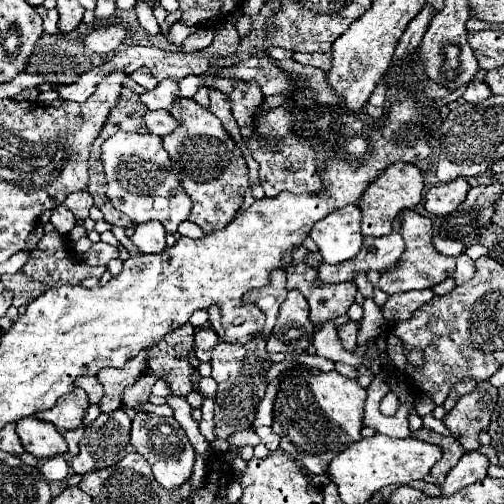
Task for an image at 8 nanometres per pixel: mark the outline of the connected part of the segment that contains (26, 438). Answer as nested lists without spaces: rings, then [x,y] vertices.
[[[23,417],[17,423],[17,435],[27,453],[35,455],[37,459],[53,457],[67,451],[67,441],[55,429],[53,423],[39,421],[37,417]]]

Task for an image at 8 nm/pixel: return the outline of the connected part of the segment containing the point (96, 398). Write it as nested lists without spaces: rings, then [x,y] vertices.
[[[79,377],[75,381],[75,385],[87,391],[91,403],[99,403],[101,401],[101,397],[103,397],[103,385],[97,381],[97,377]]]

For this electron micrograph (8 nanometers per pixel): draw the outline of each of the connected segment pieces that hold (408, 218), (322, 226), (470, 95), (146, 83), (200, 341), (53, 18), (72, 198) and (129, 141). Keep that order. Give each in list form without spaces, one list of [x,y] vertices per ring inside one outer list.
[[[405,209],[403,223],[401,223],[401,235],[405,239],[407,249],[403,253],[403,261],[393,273],[387,273],[387,275],[383,275],[379,279],[377,289],[385,291],[387,295],[405,293],[405,291],[413,291],[413,289],[431,289],[433,285],[437,285],[437,283],[441,283],[441,281],[445,281],[447,277],[453,275],[455,259],[435,251],[433,241],[431,241],[431,227],[433,227],[431,217],[421,215],[421,213],[413,211],[413,209]]]
[[[355,203],[345,205],[317,221],[309,237],[319,247],[325,263],[343,263],[361,249],[361,211]]]
[[[471,81],[471,85],[467,85],[467,89],[465,89],[465,95],[463,95],[463,99],[467,101],[467,103],[481,103],[483,99],[487,99],[487,97],[491,97],[493,93],[491,93],[491,89],[487,87],[487,83],[479,83],[479,81]]]
[[[147,67],[137,69],[135,73],[131,73],[131,79],[133,79],[137,85],[145,87],[145,89],[153,89],[153,87],[159,83],[159,81],[149,73],[149,69],[147,69]]]
[[[199,329],[195,333],[195,355],[201,363],[209,363],[211,361],[211,351],[215,349],[215,345],[219,343],[219,337],[215,335],[213,329]]]
[[[35,7],[35,11],[37,13],[41,13],[41,17],[43,17],[43,29],[45,29],[45,33],[49,33],[49,35],[53,35],[53,33],[57,33],[57,13],[55,13],[55,9],[43,9],[43,7]]]
[[[75,191],[65,199],[65,205],[73,211],[77,219],[87,219],[89,209],[93,207],[93,197],[87,191]]]
[[[117,131],[103,141],[103,167],[107,177],[107,197],[111,205],[131,217],[133,223],[147,223],[157,219],[167,233],[177,233],[181,221],[189,219],[191,199],[183,191],[179,177],[171,169],[171,157],[163,149],[163,139],[151,133],[123,133]]]

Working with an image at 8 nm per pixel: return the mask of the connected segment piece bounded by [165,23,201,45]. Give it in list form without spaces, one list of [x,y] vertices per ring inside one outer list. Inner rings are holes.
[[[173,23],[173,25],[169,27],[169,31],[165,33],[165,37],[171,39],[173,45],[181,45],[181,41],[183,41],[187,35],[195,33],[195,29],[199,29],[199,27],[201,27],[201,25],[197,25],[197,27],[187,27],[187,25],[183,25],[183,23]]]

